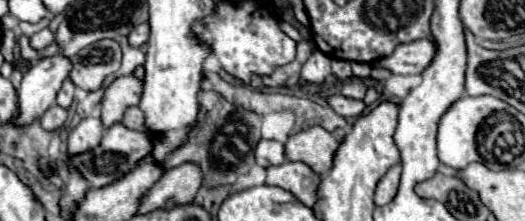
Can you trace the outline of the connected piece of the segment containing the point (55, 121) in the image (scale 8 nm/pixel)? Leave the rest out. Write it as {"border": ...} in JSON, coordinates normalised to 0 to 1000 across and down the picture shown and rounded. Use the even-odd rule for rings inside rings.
{"border":[[[101,475],[86,502],[86,520],[74,538],[74,557],[86,593],[109,593],[124,566],[124,538],[128,538],[128,502],[116,493],[112,475]]]}

